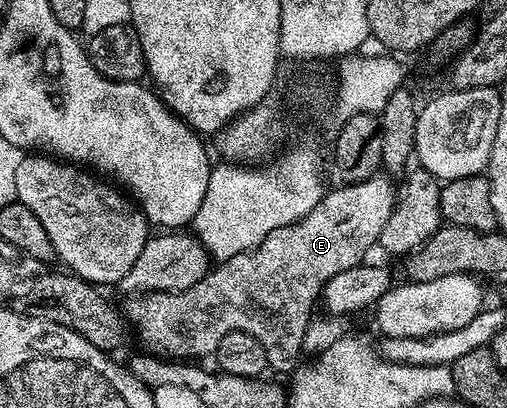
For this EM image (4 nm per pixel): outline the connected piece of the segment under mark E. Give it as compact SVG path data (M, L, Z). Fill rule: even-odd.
M377 174L366 178L357 184L344 184L333 190L325 191L324 197L318 202L318 206L314 206L314 210L310 210L310 214L306 214L306 218L302 218L298 222L294 222L290 226L282 226L278 230L274 230L270 234L266 234L266 238L256 248L251 248L249 252L238 254L234 258L217 263L203 278L198 282L194 282L194 286L190 286L181 292L146 292L143 294L132 294L127 297L128 300L122 304L124 319L128 321L134 336L137 336L142 343L145 344L147 351L152 354L159 354L164 358L196 358L192 356L208 356L211 357L218 350L218 342L222 342L222 338L231 332L245 332L246 334L254 334L254 338L258 338L258 342L262 342L262 346L266 346L266 354L268 355L269 369L274 373L285 372L291 374L296 371L302 360L304 352L304 331L307 330L310 321L313 319L312 303L317 303L318 297L321 295L323 288L336 274L340 274L350 267L358 266L365 263L368 251L373 247L377 247L382 230L386 226L386 222L390 218L390 214L396 209L398 199L398 188L392 185L393 177L388 174Z

